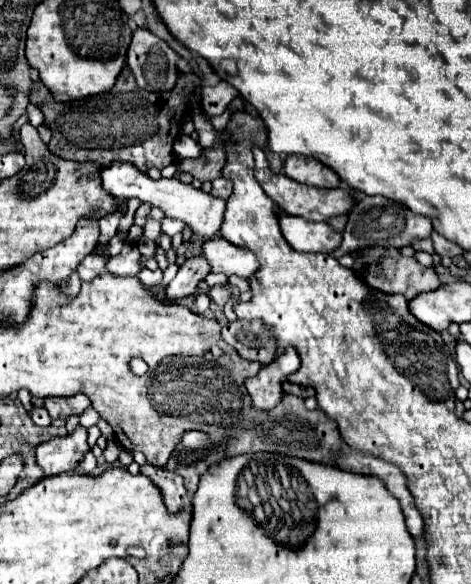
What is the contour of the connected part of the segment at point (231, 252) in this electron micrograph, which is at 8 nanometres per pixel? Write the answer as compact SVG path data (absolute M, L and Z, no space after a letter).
M213 238L203 244L203 254L209 260L213 272L221 272L225 276L241 276L249 278L259 270L259 262L251 250L239 248L223 238Z

